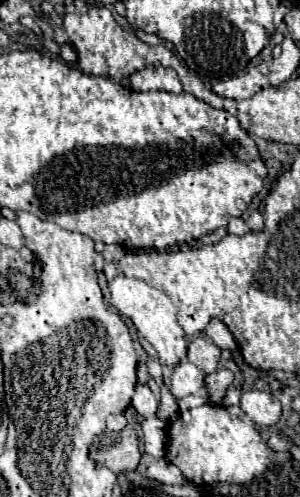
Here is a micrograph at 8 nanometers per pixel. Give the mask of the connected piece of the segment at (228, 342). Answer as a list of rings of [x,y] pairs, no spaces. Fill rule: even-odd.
[[[214,318],[214,320],[210,320],[210,324],[206,326],[206,336],[220,348],[220,350],[236,350],[236,342],[234,342],[234,336],[230,334],[230,330],[218,320],[218,318]]]

